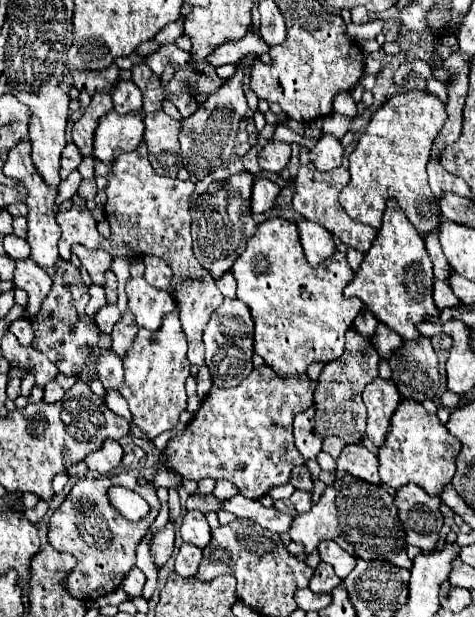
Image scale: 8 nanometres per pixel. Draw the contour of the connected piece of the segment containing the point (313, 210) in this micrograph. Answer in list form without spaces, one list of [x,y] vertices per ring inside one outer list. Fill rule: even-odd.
[[[299,144],[299,146],[300,171],[298,171],[296,179],[294,179],[294,183],[296,183],[296,193],[294,193],[294,199],[292,199],[294,211],[296,211],[298,215],[302,215],[304,219],[310,219],[310,221],[316,221],[316,223],[324,225],[324,227],[326,227],[338,241],[342,241],[344,245],[348,245],[348,247],[352,247],[352,249],[356,249],[356,251],[360,251],[360,253],[366,253],[366,251],[372,247],[372,241],[376,239],[376,229],[352,221],[352,219],[346,215],[346,211],[340,207],[340,203],[338,203],[340,191],[342,191],[342,189],[346,187],[346,183],[350,181],[348,169],[338,167],[338,169],[334,169],[334,171],[330,171],[330,173],[320,173],[320,171],[316,171],[316,169],[310,171],[310,169],[307,168],[310,162],[310,150],[303,145]]]

